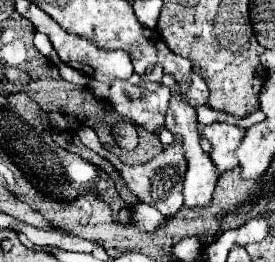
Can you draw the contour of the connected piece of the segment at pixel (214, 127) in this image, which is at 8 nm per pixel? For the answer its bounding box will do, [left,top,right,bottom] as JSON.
[203,122,245,174]

